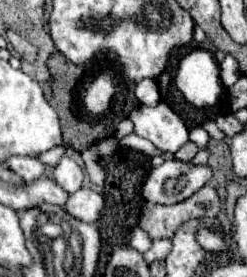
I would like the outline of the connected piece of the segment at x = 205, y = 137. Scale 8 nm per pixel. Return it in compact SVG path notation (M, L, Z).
M197 127L197 129L193 129L193 131L189 133L189 139L191 139L195 145L199 145L199 147L207 147L211 135L209 135L203 127Z

